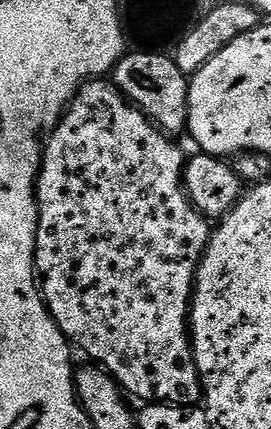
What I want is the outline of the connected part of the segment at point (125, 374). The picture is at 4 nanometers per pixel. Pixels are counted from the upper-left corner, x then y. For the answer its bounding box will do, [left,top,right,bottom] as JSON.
[35,78,212,406]

